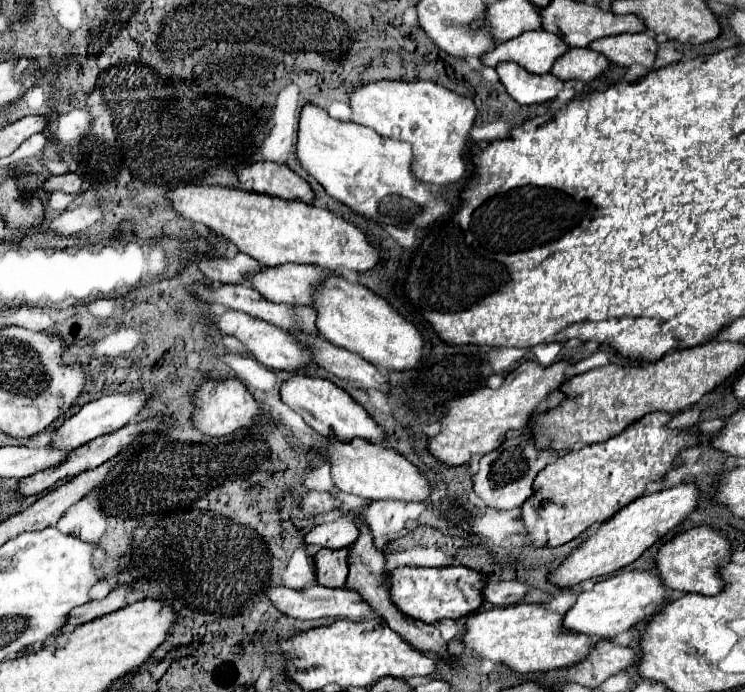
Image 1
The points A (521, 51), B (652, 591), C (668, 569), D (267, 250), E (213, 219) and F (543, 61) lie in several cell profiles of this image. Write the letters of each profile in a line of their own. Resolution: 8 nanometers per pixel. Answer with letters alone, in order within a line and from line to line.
A F
B
C
D E

